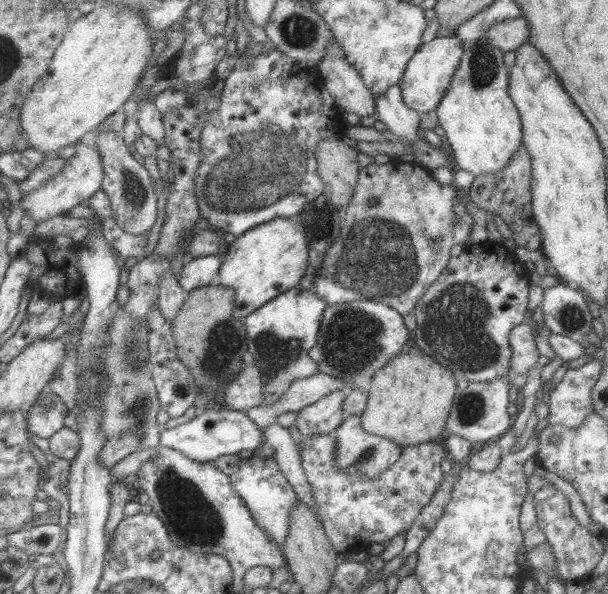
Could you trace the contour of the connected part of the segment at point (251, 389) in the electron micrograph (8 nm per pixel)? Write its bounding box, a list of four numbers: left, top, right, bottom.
[223,352,266,411]

